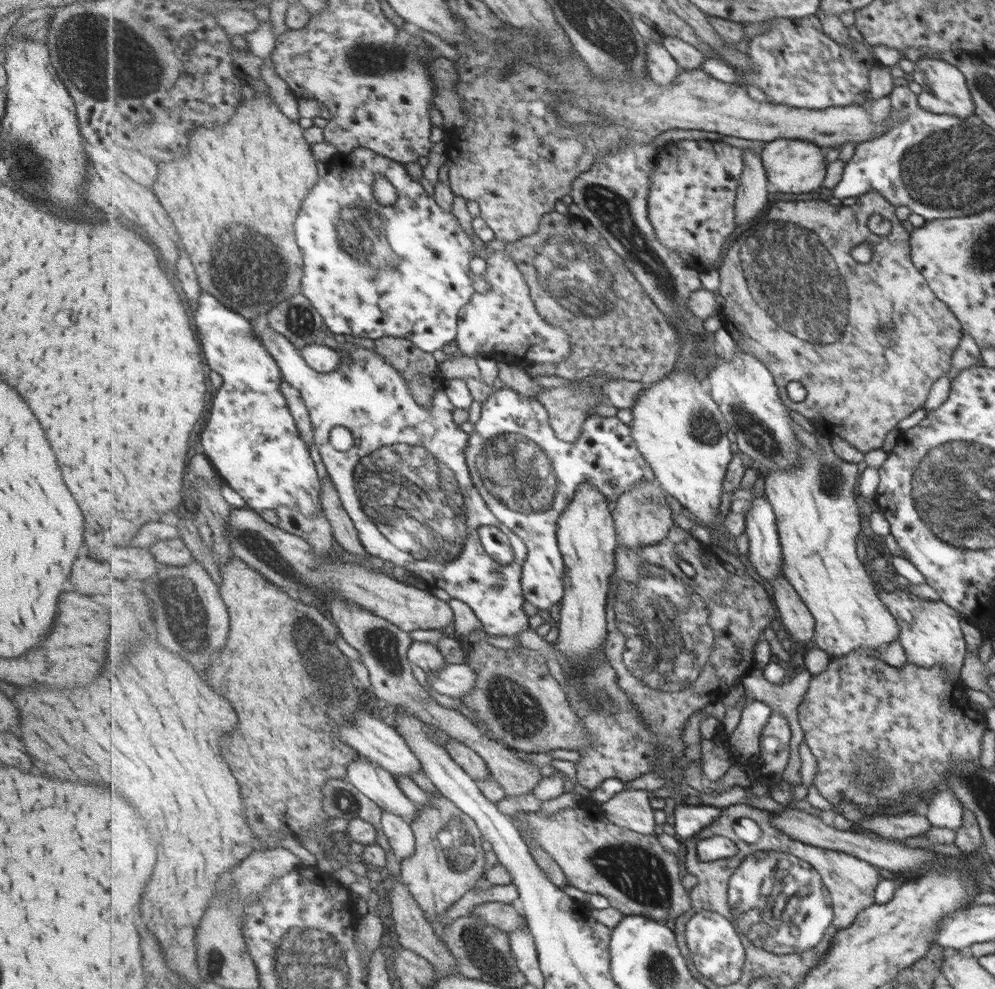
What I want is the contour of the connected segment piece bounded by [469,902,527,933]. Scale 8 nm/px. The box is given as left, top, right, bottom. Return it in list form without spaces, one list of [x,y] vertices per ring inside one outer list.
[[[486,902],[474,906],[469,915],[494,924],[508,933],[527,925],[525,916],[521,916],[511,904],[502,902]]]

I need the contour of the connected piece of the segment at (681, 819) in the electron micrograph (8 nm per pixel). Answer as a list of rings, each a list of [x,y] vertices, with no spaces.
[[[676,806],[674,810],[674,825],[671,832],[676,832],[684,840],[697,836],[711,823],[718,822],[725,808],[715,806]]]

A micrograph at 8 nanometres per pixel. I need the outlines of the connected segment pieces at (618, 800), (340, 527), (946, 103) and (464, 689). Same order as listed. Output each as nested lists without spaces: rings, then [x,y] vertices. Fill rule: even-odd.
[[[622,790],[600,805],[605,817],[616,826],[654,835],[653,803],[643,790]]]
[[[329,474],[322,482],[320,501],[322,502],[324,513],[331,521],[334,538],[338,544],[347,552],[357,554],[361,558],[367,558],[367,556],[371,555],[363,546],[353,519],[343,506],[337,487]]]
[[[919,56],[915,62],[921,70],[918,76],[922,91],[917,103],[923,110],[933,114],[955,115],[967,118],[974,114],[964,76],[953,66],[933,56]]]
[[[466,663],[447,664],[443,670],[427,674],[427,680],[433,691],[452,698],[462,698],[471,694],[479,684],[480,676]]]

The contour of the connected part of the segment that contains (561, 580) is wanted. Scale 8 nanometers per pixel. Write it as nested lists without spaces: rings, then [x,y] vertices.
[[[507,388],[495,390],[482,404],[480,419],[470,433],[466,458],[474,483],[490,509],[526,541],[529,557],[522,570],[522,587],[526,600],[538,609],[549,610],[553,604],[564,599],[566,563],[558,543],[558,520],[582,484],[591,481],[606,494],[611,508],[615,508],[621,493],[643,481],[657,482],[651,464],[647,463],[631,434],[630,425],[623,424],[617,417],[603,418],[593,414],[585,421],[580,438],[565,442],[557,438],[550,423],[549,411],[537,397],[528,397]]]

